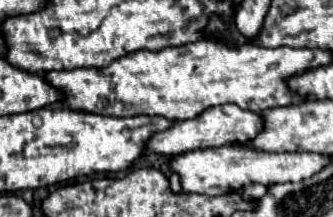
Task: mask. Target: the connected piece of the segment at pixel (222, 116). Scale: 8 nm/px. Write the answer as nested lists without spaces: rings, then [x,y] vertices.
[[[236,104],[210,106],[202,114],[198,114],[196,118],[174,120],[170,128],[152,134],[150,140],[146,142],[146,152],[176,156],[180,152],[190,152],[190,150],[196,150],[196,148],[218,148],[218,146],[224,146],[224,144],[252,140],[260,130],[262,130],[262,120],[260,120],[258,114],[254,114],[250,110],[242,110]]]

